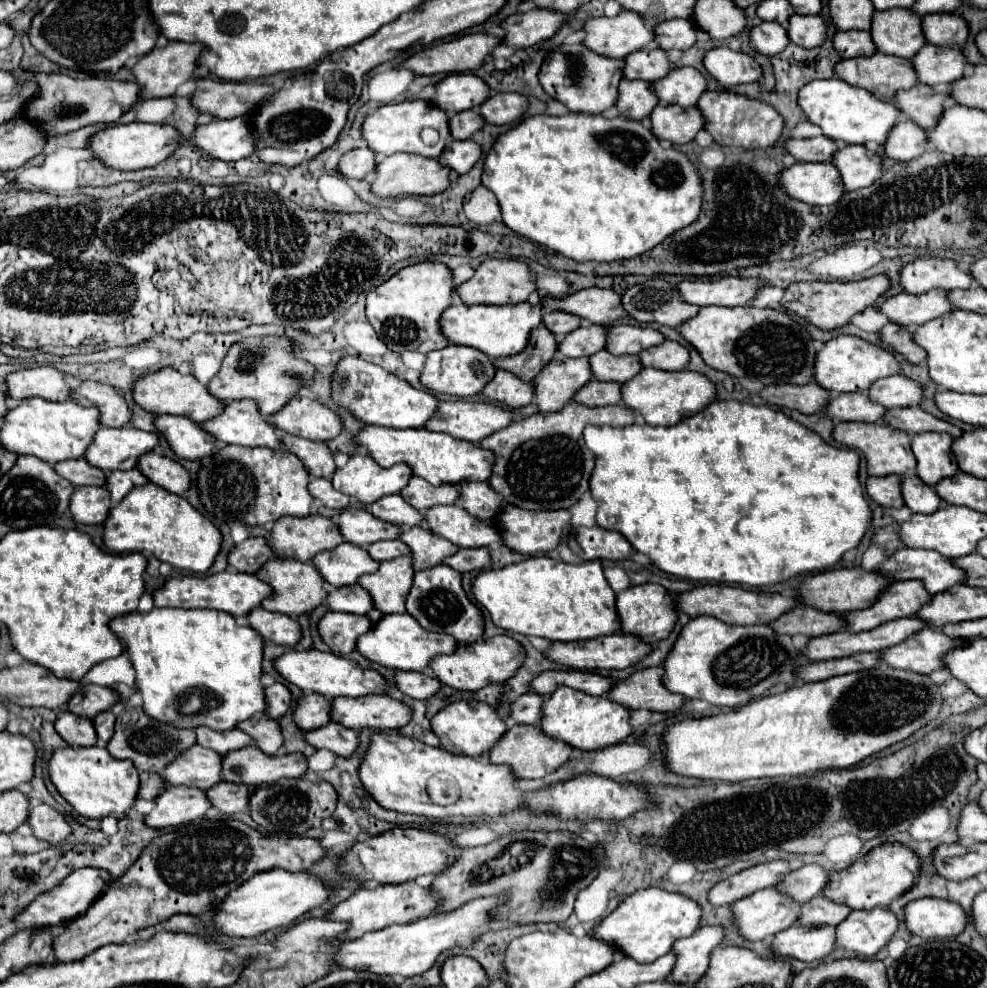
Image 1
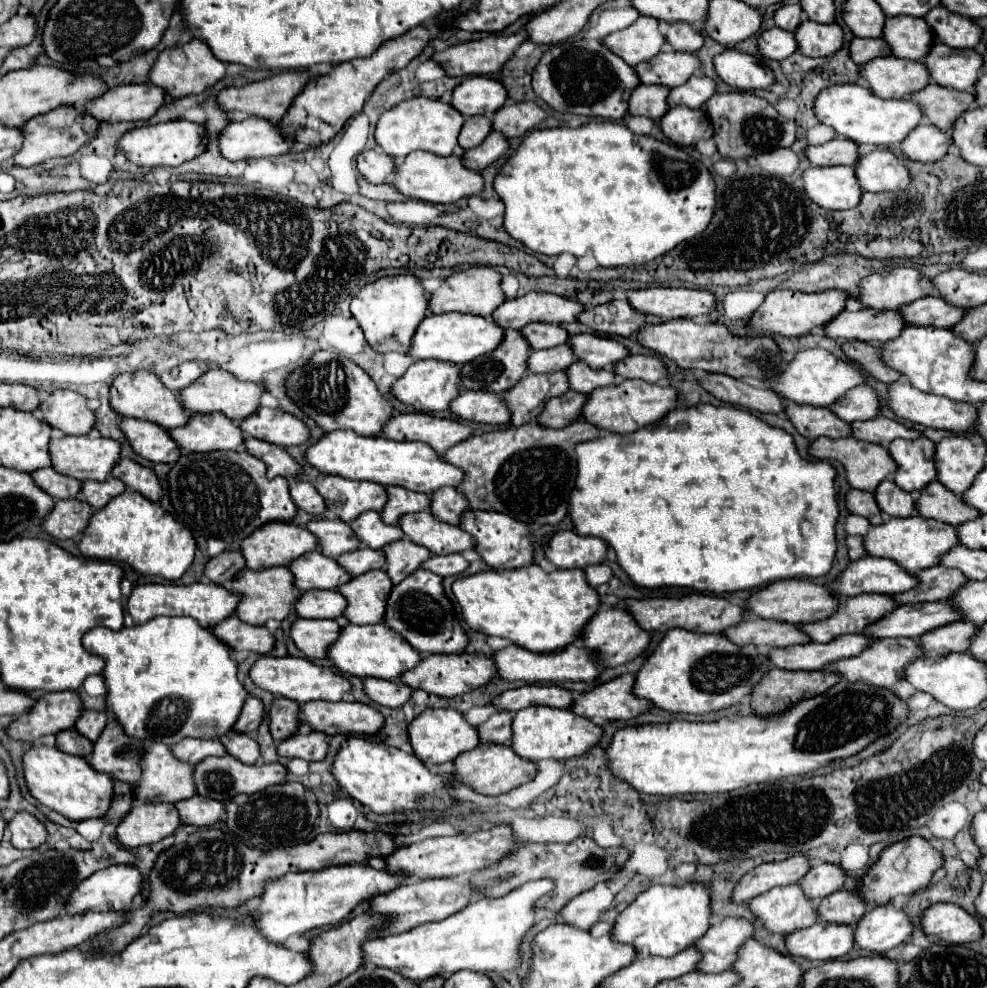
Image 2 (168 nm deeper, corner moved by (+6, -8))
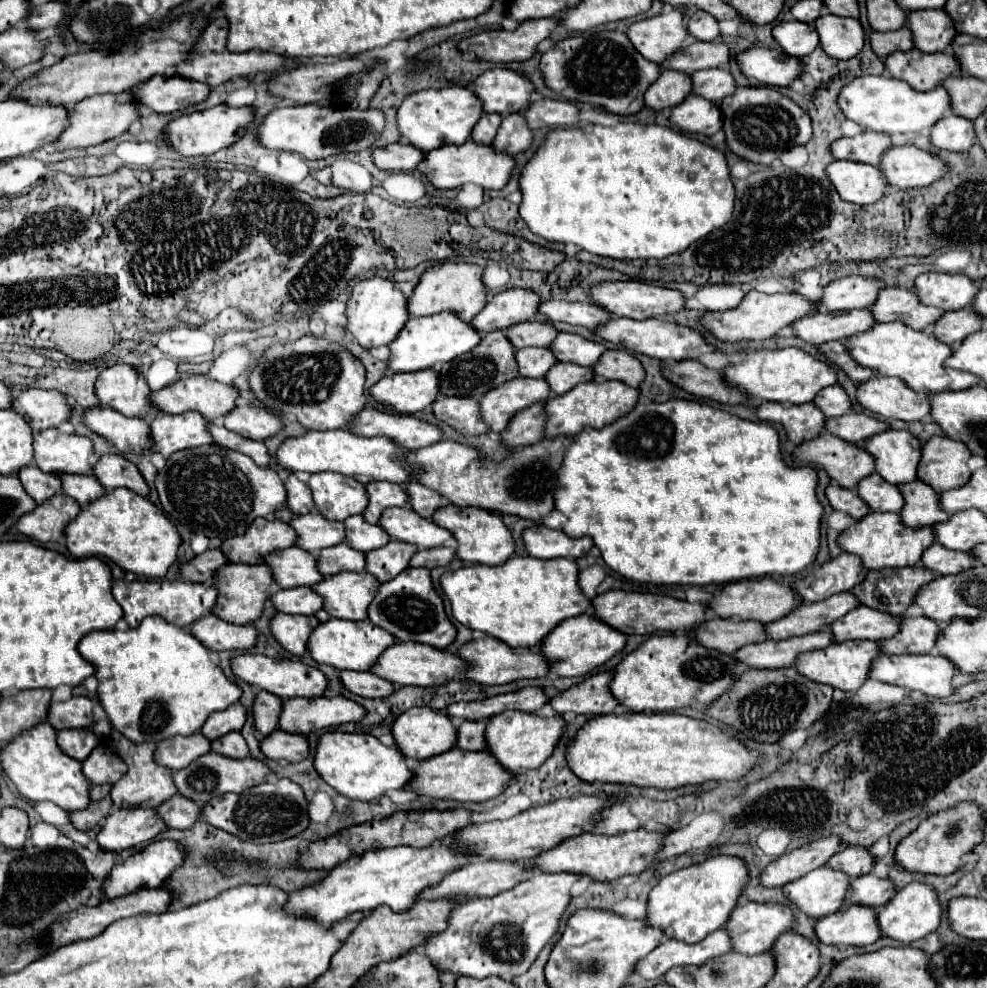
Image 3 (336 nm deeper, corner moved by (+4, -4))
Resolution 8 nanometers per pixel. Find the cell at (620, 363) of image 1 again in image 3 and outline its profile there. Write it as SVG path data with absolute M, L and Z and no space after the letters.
M556 362L556 366L546 374L546 380L554 394L566 394L580 382L592 382L594 370L570 362Z

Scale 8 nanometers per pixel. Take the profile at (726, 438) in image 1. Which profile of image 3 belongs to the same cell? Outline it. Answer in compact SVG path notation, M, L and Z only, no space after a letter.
M638 400L636 408L628 416L616 420L614 424L602 430L584 428L578 434L578 438L574 438L574 446L566 450L562 468L558 470L558 482L560 486L556 488L556 510L560 510L568 518L562 530L566 530L568 536L590 536L594 544L600 548L604 562L614 572L636 582L706 586L706 584L728 584L774 572L796 574L814 564L820 550L820 524L824 506L816 498L816 486L818 486L816 470L810 466L792 468L784 462L780 452L780 436L772 424L744 420L726 410L712 408L696 400L668 400L664 404Z

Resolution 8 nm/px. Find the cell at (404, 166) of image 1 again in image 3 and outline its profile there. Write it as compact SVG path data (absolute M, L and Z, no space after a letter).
M472 140L454 146L442 146L436 150L430 150L424 154L424 160L418 164L418 170L428 178L428 182L438 188L438 190L452 190L452 188L462 188L464 184L478 184L484 190L502 190L512 174L514 160L512 156L494 152L490 146L474 144Z

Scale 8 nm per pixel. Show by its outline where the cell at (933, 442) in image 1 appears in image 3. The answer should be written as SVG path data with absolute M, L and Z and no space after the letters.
M886 430L864 442L864 448L876 456L876 472L890 484L904 486L918 478L918 460L922 444L906 430Z

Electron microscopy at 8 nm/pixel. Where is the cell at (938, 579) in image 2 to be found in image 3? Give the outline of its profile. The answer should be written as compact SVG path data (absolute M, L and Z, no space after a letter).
M910 566L898 570L870 570L866 580L854 588L860 604L892 616L900 616L914 602L920 588L936 580L938 574L928 568Z

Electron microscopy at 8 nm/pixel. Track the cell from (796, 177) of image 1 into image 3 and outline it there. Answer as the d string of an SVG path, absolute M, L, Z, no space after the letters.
M834 160L826 166L826 176L834 184L838 196L852 204L874 204L886 190L886 180L876 166L850 160Z

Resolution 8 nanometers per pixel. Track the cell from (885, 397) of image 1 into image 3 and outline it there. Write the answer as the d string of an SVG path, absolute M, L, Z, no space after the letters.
M838 384L830 386L830 388L824 388L820 394L818 394L818 400L814 400L814 404L818 408L822 408L822 412L828 416L828 418L834 418L834 416L844 416L852 410L852 404L850 404L850 396L846 394L846 390Z

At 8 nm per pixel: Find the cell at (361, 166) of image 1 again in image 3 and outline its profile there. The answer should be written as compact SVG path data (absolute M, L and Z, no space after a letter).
M394 142L382 148L374 148L372 160L376 168L386 172L410 172L416 168L416 164L422 162L422 154L416 148L410 148L410 144Z

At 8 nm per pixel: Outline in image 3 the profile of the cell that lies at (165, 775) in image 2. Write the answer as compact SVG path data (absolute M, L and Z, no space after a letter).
M116 730L110 732L108 740L110 746L118 748L118 754L122 756L122 760L128 764L128 772L126 776L122 776L122 780L118 780L118 784L112 786L112 800L116 806L160 806L164 800L168 800L170 796L178 794L178 788L172 780L172 770L160 766L154 760L154 752L156 752L156 744L154 742L142 742L136 744L132 740L128 740L126 736L120 736Z

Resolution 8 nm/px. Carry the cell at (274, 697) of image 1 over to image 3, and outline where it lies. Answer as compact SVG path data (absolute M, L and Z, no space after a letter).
M236 702L230 708L226 708L222 712L216 712L214 716L210 716L210 720L206 720L206 724L202 726L202 734L208 740L216 740L218 736L224 736L226 732L242 730L246 718L248 718L246 706L242 706L240 702Z

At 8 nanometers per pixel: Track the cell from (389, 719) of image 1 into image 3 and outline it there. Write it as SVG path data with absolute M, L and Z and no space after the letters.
M334 696L334 698L290 698L284 702L280 714L280 728L296 734L310 734L330 726L346 722L360 722L366 716L366 708L358 702Z

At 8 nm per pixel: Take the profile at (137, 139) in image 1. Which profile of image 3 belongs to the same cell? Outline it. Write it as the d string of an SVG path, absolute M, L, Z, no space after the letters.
M216 106L202 112L192 112L174 118L164 128L166 142L180 154L180 156L210 156L222 148L228 148L238 140L238 130L246 128L252 122L252 108L228 108L228 106Z

